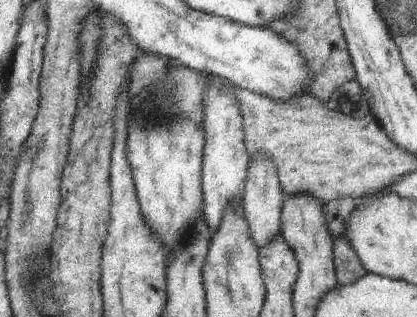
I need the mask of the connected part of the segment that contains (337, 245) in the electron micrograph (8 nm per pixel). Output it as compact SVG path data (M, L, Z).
M345 236L331 238L331 260L333 260L333 270L335 278L339 284L353 284L359 278L367 276L367 270L361 266L355 250L347 242Z

